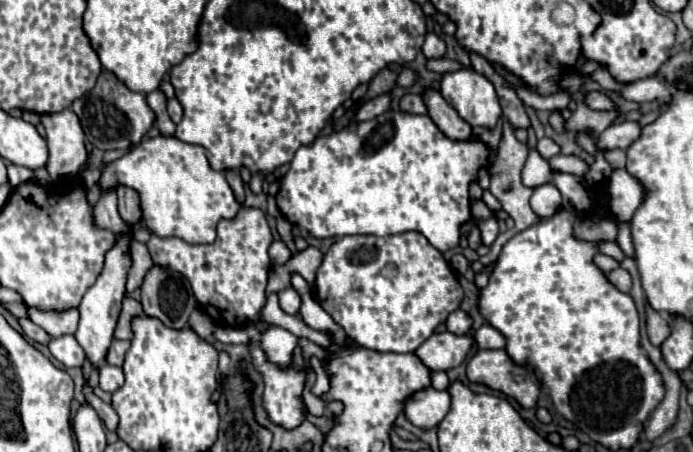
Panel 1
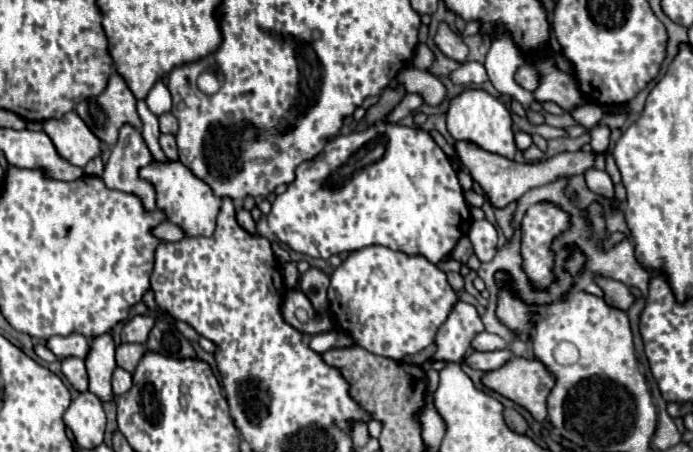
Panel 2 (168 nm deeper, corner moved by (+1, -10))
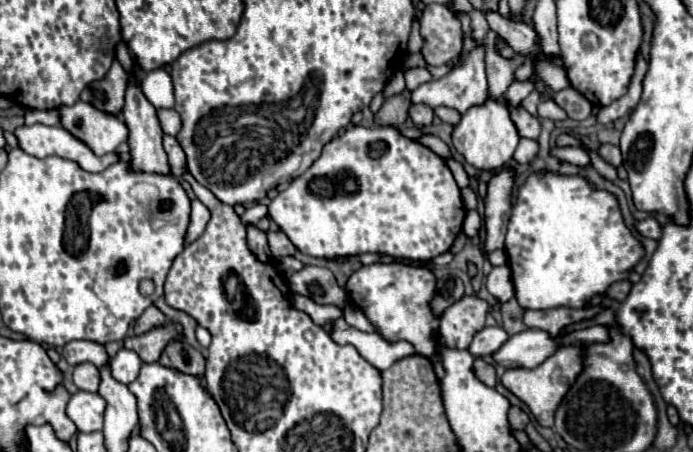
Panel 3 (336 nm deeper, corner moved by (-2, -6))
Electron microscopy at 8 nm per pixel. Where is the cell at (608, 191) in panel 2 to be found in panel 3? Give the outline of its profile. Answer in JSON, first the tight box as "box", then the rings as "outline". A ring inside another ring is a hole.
{"box":[549,146,589,166],"outline":[[[555,146],[555,148],[551,148],[549,154],[555,156],[555,158],[559,158],[559,160],[563,160],[563,162],[567,160],[567,162],[577,164],[577,166],[589,164],[589,154],[583,148],[559,148],[559,146]]]}

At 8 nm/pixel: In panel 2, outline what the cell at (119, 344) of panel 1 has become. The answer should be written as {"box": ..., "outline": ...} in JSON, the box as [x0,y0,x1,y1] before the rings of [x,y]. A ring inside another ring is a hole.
{"box":[116,344,144,372],"outline":[[[120,344],[116,348],[116,364],[128,372],[134,372],[140,356],[144,354],[144,346],[142,344]]]}

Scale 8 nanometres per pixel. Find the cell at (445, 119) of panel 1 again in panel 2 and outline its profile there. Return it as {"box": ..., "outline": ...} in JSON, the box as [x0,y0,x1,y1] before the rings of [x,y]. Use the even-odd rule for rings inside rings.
{"box":[454,142,596,206],"outline":[[[454,142],[454,148],[456,148],[456,154],[458,158],[462,160],[462,164],[466,166],[466,170],[472,174],[474,182],[478,182],[488,200],[494,204],[494,206],[506,206],[508,202],[512,200],[518,200],[524,192],[528,192],[530,188],[536,188],[536,186],[542,186],[542,184],[548,184],[556,178],[566,178],[566,176],[576,176],[576,174],[584,174],[586,170],[594,168],[594,160],[596,160],[596,152],[562,152],[562,154],[556,154],[554,158],[550,160],[542,160],[542,162],[536,162],[536,164],[518,164],[518,162],[512,162],[504,156],[496,156],[492,152],[484,152],[480,146],[472,144],[472,142]]]}

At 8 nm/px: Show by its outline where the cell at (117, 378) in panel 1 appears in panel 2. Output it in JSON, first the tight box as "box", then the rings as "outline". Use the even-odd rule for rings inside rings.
{"box":[112,368,132,396],"outline":[[[116,368],[112,374],[112,392],[114,396],[120,396],[124,392],[128,392],[132,386],[132,374],[124,372],[122,368]]]}

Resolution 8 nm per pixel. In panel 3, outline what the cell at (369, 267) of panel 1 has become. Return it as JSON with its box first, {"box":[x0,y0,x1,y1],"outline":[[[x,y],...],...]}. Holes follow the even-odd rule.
{"box":[347,264,439,358],"outline":[[[371,264],[353,272],[347,282],[349,302],[363,308],[371,322],[379,328],[379,334],[391,342],[407,340],[415,346],[417,354],[431,358],[435,346],[431,346],[431,332],[437,332],[439,318],[431,312],[427,300],[435,292],[435,276],[427,268],[413,268],[403,264]]]}

